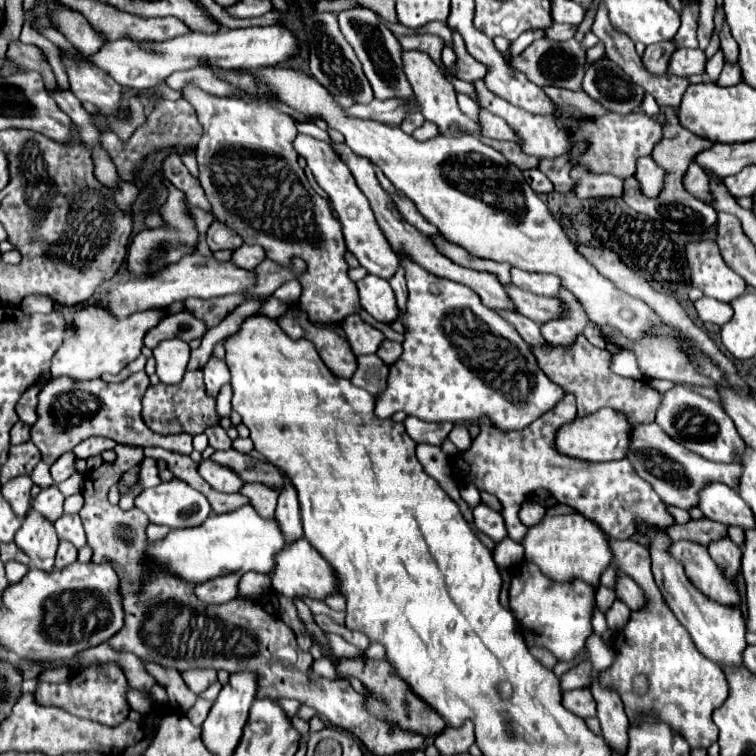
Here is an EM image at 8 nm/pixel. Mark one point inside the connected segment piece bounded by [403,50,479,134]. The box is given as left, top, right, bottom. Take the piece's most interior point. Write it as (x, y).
(435, 94)

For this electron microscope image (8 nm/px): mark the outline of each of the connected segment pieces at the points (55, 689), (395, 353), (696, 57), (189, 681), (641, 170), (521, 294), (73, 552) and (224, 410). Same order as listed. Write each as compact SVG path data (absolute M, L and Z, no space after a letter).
M95 662L85 668L81 668L75 676L71 676L63 684L49 684L41 682L35 690L35 702L41 706L57 706L63 708L65 712L79 716L79 718L89 718L97 720L108 726L116 726L117 722L125 721L129 716L129 702L127 702L127 692L131 690L123 668L117 662Z
M383 340L383 344L377 350L377 356L385 364L393 364L401 356L401 344L399 342L393 342L393 340Z
M677 48L669 60L669 74L673 76L691 76L705 72L705 52L701 48Z
M193 668L193 670L183 670L181 672L183 682L189 686L189 690L193 694L203 692L209 684L213 684L217 680L217 672L215 670L201 670L201 668Z
M643 156L637 162L637 180L641 182L641 190L645 190L647 196L657 196L657 192L661 192L661 184L663 184L663 168L659 168L651 156Z
M507 284L505 292L511 298L515 310L521 312L523 316L529 316L537 324L549 322L549 320L553 320L553 318L557 318L561 314L559 300L555 300L555 298L537 296L537 294L525 292L525 290L521 290L521 288L513 286L513 284Z
M61 542L59 550L57 550L55 568L63 570L63 568L67 568L73 562L77 562L77 548L73 548L73 544L69 544L69 542Z
M227 384L227 386L221 388L221 390L223 390L223 394L219 394L217 412L219 412L219 416L223 418L223 416L229 416L229 412L231 412L231 386Z

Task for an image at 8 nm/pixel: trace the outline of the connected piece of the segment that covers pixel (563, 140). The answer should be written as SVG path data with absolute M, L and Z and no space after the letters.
M483 80L473 82L473 86L475 86L475 92L477 92L477 102L479 102L479 106L485 108L485 110L489 110L489 112L493 112L493 114L499 116L499 118L503 118L503 120L513 128L513 132L515 132L517 138L519 138L519 146L521 146L521 150L523 150L525 154L529 154L529 156L559 156L561 152L567 150L567 146L569 146L569 144L567 144L567 134L569 134L569 130L567 130L555 116L551 116L551 114L547 114L547 116L529 114L529 112L525 112L525 110L521 110L521 108L509 104L507 100L495 96L495 94L485 86Z

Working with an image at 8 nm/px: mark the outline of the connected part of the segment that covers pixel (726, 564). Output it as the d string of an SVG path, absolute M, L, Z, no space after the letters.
M725 536L721 540L713 540L709 544L709 554L713 556L713 560L717 560L717 564L721 564L723 572L729 578L737 576L737 572L741 568L741 548L729 536Z

